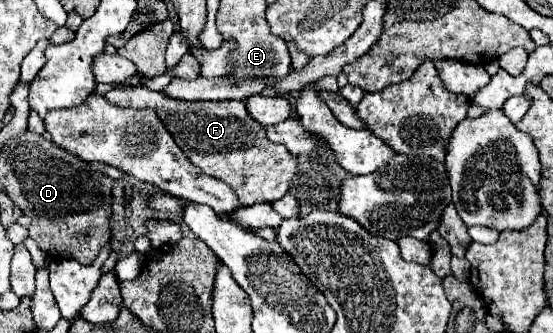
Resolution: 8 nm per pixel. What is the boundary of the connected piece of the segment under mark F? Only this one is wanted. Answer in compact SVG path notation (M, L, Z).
M114 88L106 94L106 100L118 106L154 108L186 158L204 174L228 184L242 206L282 198L298 174L296 156L290 154L286 146L274 144L266 138L264 126L258 126L258 122L250 118L242 100L178 102L164 92L152 92L148 88Z

